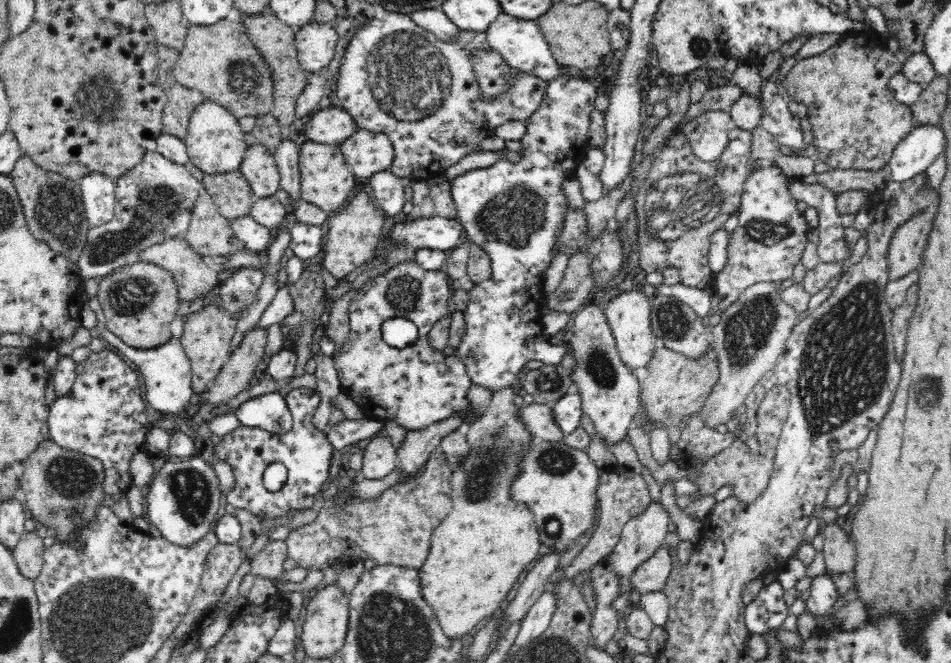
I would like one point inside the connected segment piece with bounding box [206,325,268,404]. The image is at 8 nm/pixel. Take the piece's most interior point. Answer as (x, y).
(237, 371)

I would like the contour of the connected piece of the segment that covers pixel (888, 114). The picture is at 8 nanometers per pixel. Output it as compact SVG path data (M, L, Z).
M872 29L847 33L840 41L834 44L834 46L828 48L828 50L825 50L816 56L796 61L796 64L794 64L794 67L787 75L784 87L786 88L786 93L788 93L788 97L790 97L790 99L806 107L806 110L808 111L807 117L810 122L810 132L813 136L811 145L816 148L816 158L820 160L820 162L827 164L829 168L831 168L830 170L870 171L883 168L890 160L896 146L898 146L898 144L900 144L900 142L914 129L912 111L910 111L908 106L905 106L896 100L889 88L889 81L892 79L892 76L895 76L900 72L902 65L903 58L901 58L898 54L895 55L890 53L886 45L881 41L880 36Z

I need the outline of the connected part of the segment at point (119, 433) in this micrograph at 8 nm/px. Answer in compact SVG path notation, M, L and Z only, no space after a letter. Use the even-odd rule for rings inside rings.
M110 349L92 351L86 360L79 362L76 368L77 378L67 393L57 395L49 404L47 429L49 440L66 450L80 452L92 458L98 458L104 469L101 491L114 497L121 495L132 484L128 463L130 457L142 451L147 432L153 423L146 417L146 401L140 396L140 375L132 370L116 353Z

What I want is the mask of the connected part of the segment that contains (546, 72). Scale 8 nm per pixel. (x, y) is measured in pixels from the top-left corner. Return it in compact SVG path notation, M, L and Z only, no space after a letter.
M500 13L496 20L488 25L485 33L491 48L505 60L508 67L532 74L546 82L560 75L562 66L552 58L550 46L534 21L520 20Z

